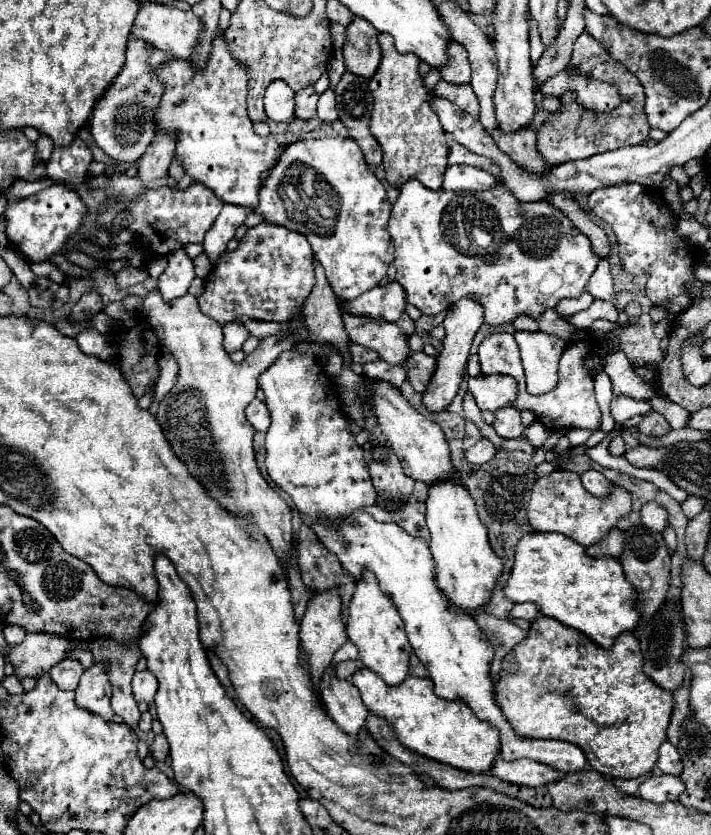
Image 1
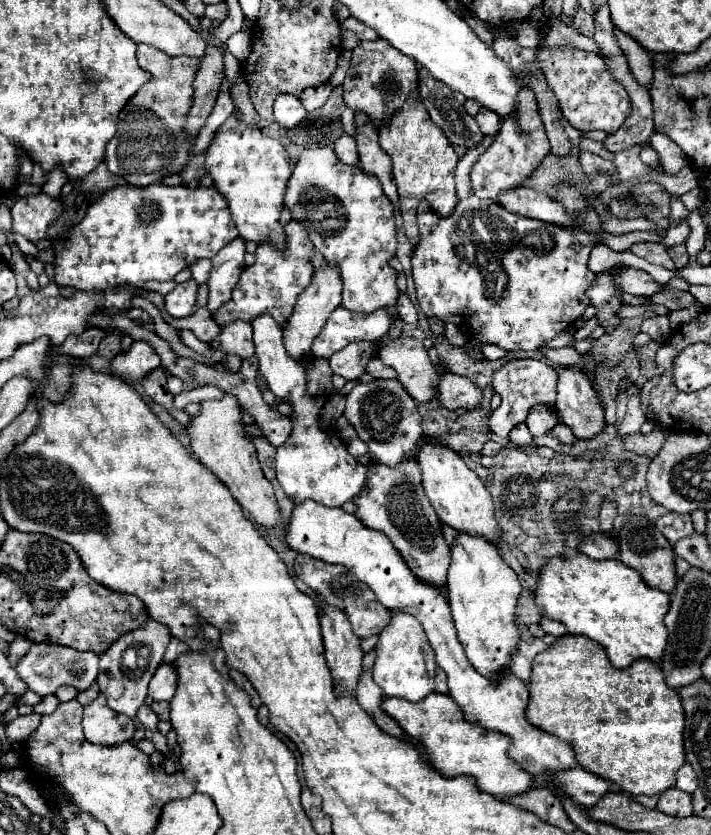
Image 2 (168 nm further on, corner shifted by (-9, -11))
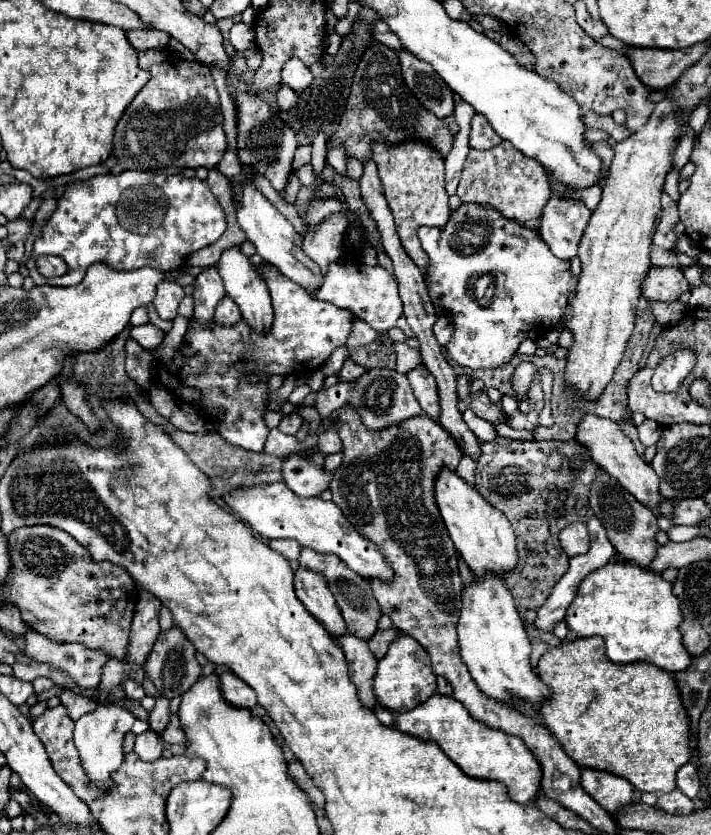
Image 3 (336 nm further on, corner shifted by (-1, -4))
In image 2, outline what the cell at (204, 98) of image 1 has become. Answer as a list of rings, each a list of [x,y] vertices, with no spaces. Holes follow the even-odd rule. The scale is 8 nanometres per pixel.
[[[231,114],[215,132],[205,152],[205,172],[211,176],[217,192],[227,200],[235,226],[245,240],[273,240],[283,248],[285,234],[279,224],[283,210],[283,194],[291,176],[291,164],[285,146],[279,140],[267,138],[261,130],[243,124]]]

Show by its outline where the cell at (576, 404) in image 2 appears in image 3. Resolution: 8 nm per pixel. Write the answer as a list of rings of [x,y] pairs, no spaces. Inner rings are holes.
[[[587,413],[581,423],[577,425],[577,441],[583,443],[589,451],[591,451],[591,459],[605,469],[611,477],[615,477],[631,495],[637,497],[639,503],[647,505],[649,509],[657,507],[661,503],[661,495],[659,495],[659,477],[655,475],[655,471],[651,469],[649,463],[643,461],[643,457],[637,455],[635,445],[631,443],[631,439],[627,439],[623,435],[623,431],[619,429],[617,423],[591,415]]]

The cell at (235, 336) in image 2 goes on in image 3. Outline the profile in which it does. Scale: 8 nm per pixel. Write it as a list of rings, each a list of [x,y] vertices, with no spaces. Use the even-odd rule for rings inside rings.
[[[223,297],[215,309],[215,321],[221,325],[233,325],[235,321],[241,319],[241,311],[235,305],[235,301],[231,301],[231,297]]]

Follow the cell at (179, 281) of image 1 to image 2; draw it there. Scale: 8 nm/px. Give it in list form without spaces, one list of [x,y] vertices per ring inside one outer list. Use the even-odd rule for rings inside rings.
[[[191,278],[183,284],[177,284],[173,292],[165,296],[165,310],[173,318],[185,318],[193,314],[195,308],[195,296],[197,296],[197,282]]]

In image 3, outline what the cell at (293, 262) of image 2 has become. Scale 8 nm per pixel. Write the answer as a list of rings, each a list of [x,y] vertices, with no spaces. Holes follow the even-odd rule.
[[[293,173],[291,175],[291,179],[289,179],[289,183],[287,183],[287,187],[285,187],[285,201],[287,203],[295,203],[295,197],[297,197],[297,193],[299,193],[299,189],[301,189],[301,183],[299,183],[299,179],[297,179],[297,175]]]

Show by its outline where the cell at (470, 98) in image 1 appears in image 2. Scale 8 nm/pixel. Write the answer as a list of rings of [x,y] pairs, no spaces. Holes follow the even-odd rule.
[[[481,108],[479,112],[477,112],[477,116],[475,116],[475,120],[477,120],[477,124],[479,124],[479,128],[481,128],[481,132],[487,136],[487,134],[497,134],[499,132],[499,126],[501,126],[501,122],[499,122],[499,116],[495,116],[493,112],[487,112],[487,108]]]

